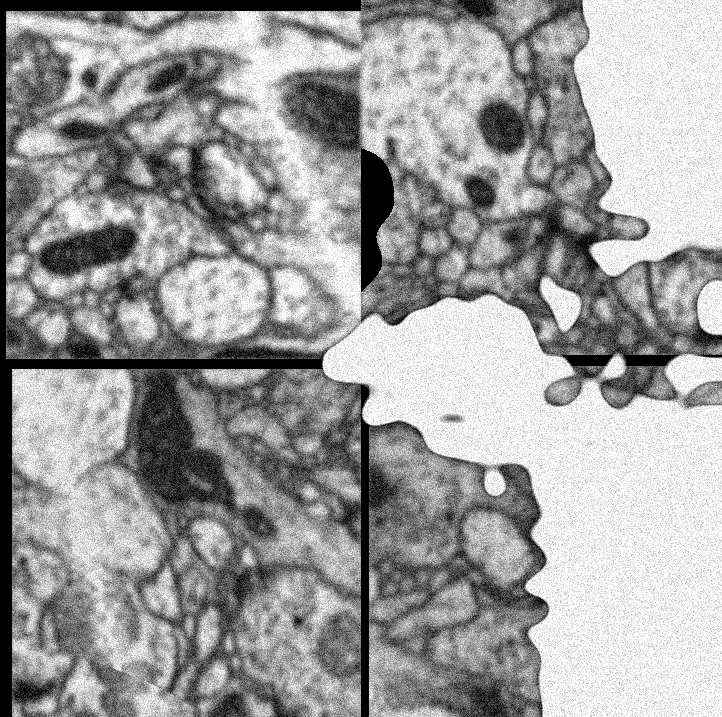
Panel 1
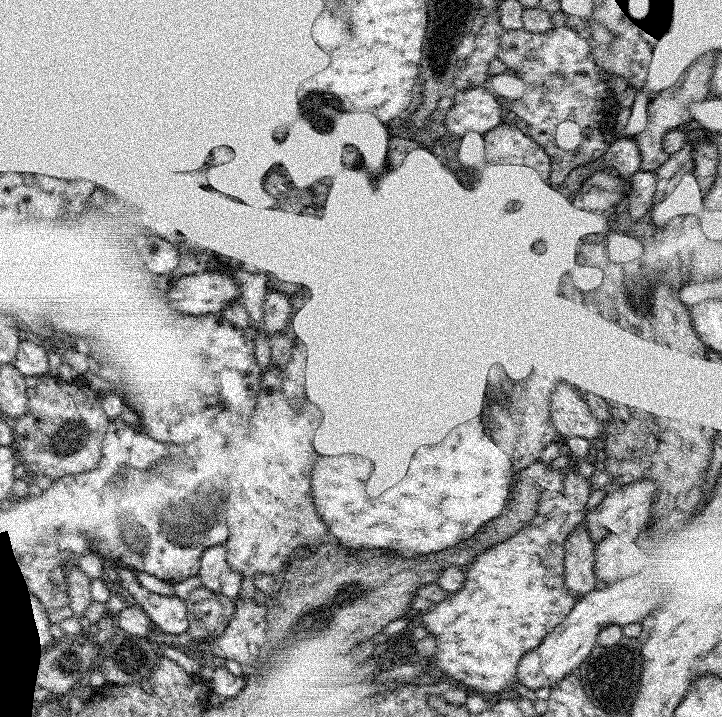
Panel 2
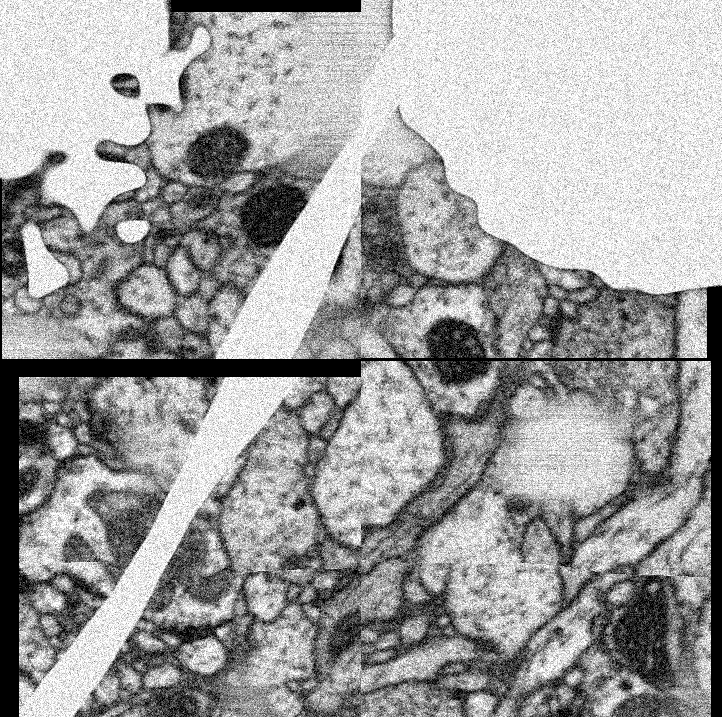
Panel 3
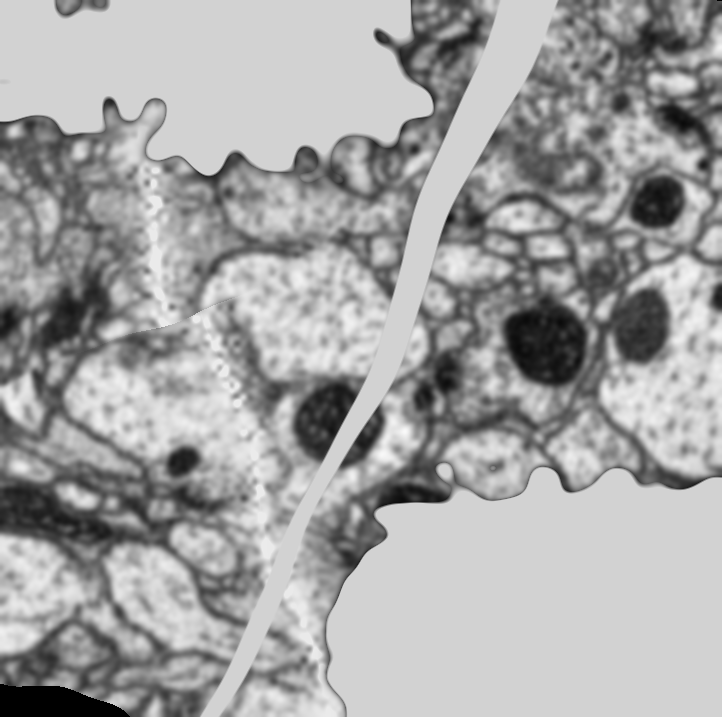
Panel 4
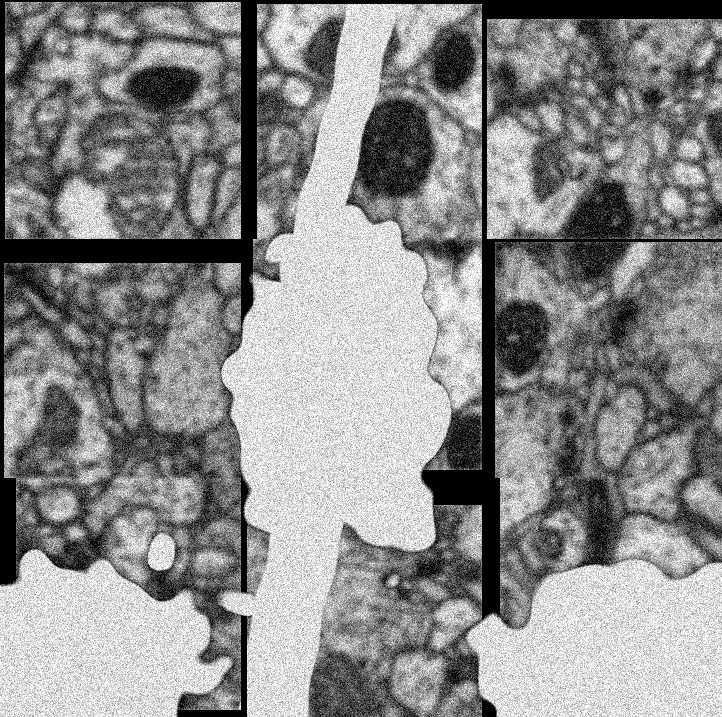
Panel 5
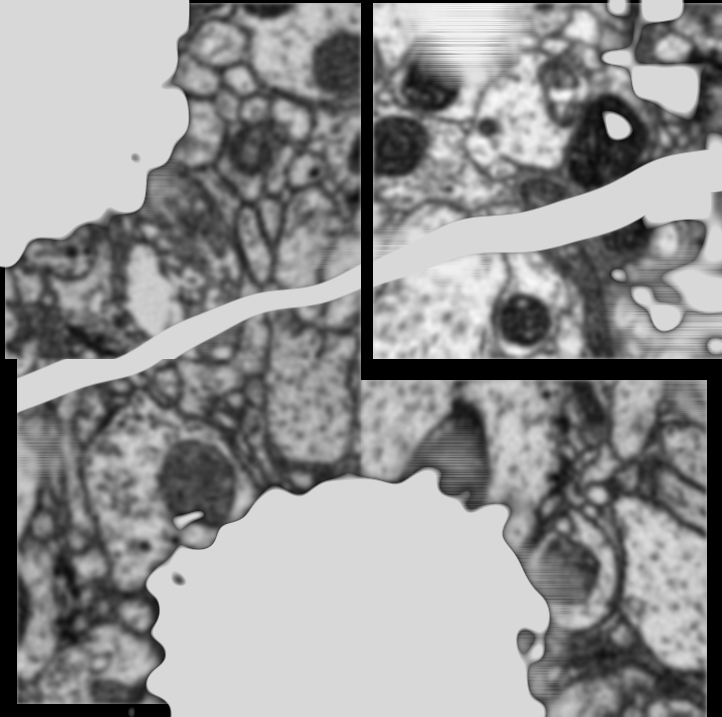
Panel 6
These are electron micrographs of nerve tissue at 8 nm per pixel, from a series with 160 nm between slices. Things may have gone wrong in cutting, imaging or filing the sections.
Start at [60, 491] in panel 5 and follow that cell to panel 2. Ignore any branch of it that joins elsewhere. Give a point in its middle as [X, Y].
[171, 614]

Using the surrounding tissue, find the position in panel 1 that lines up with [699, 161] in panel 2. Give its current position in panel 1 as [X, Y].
[168, 71]

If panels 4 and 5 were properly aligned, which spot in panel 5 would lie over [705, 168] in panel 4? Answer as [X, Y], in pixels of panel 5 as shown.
[96, 39]

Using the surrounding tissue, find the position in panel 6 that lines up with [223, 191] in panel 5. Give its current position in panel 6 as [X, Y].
[266, 249]

